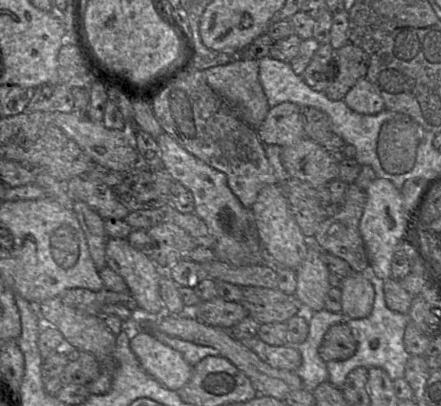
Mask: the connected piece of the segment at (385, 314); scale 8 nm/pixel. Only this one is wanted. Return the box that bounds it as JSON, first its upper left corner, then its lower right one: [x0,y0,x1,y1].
[326,272,410,389]

